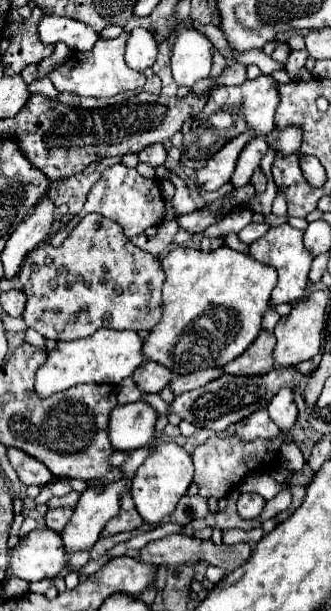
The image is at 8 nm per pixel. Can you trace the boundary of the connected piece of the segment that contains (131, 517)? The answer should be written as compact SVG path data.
M123 493L123 501L121 501L121 511L117 517L113 517L105 529L103 535L117 535L123 531L131 531L131 529L139 529L143 525L143 519L133 503L131 493Z

